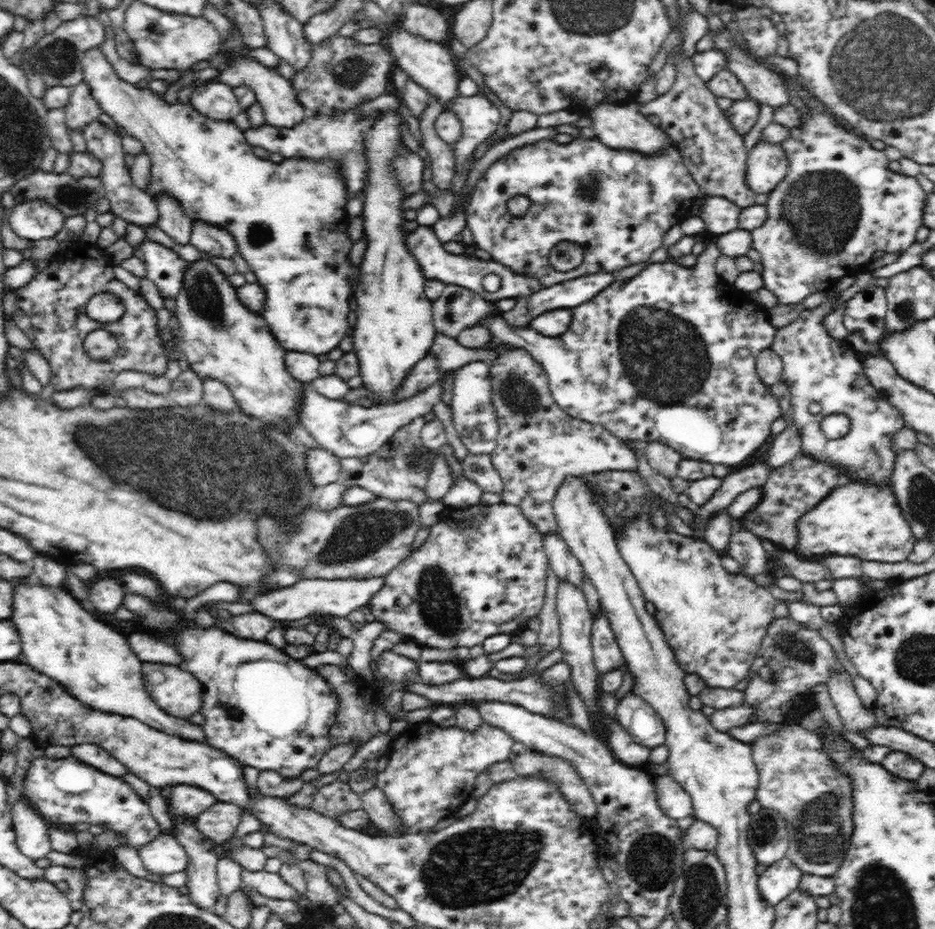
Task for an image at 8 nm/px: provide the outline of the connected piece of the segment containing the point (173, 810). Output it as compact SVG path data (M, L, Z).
M178 784L172 789L168 813L173 818L197 818L216 801L217 798L211 792L191 784Z

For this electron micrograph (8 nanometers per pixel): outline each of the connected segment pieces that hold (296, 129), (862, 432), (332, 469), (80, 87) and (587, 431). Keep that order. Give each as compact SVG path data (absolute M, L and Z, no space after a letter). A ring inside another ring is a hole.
M356 110L338 115L326 115L322 113L306 113L304 120L292 128L270 126L248 129L244 132L244 138L253 146L262 146L272 152L282 154L283 158L308 157L309 160L322 160L323 157L336 157L341 160L341 172L344 172L347 200L362 192L362 184L366 184L366 156L362 156L362 132L366 132L366 124L370 124L370 115L360 117Z
M848 276L840 278L835 284L837 293L829 296L818 307L805 309L792 324L779 328L770 348L781 358L782 380L794 382L790 384L791 407L794 408L794 412L790 416L789 423L796 425L800 431L803 454L831 464L831 467L842 476L843 482L863 482L871 484L871 487L885 487L892 480L894 464L898 458L898 450L894 447L894 435L906 426L905 420L900 411L883 398L878 389L872 388L870 382L866 380L866 375L858 371L858 352L854 351L852 344L846 338L834 339L822 323L822 320L835 310L832 306L836 304L836 298L841 292L848 290L851 284L852 278ZM831 414L844 414L850 419L848 434L839 440L826 438L821 429L822 420Z
M328 449L309 450L306 456L306 469L309 470L310 481L314 488L326 487L340 477L341 459Z
M83 82L71 86L70 98L67 106L64 106L65 124L64 129L73 128L82 132L82 128L102 113L100 104L94 100L90 93L89 85Z
M517 347L508 349L489 363L489 369L492 377L492 404L499 424L497 448L491 455L491 460L503 483L501 503L520 508L540 534L554 534L559 530L552 502L564 478L571 475L591 476L594 472L637 470L638 460L632 447L620 441L601 424L578 420L556 404L549 390L547 374L529 352Z

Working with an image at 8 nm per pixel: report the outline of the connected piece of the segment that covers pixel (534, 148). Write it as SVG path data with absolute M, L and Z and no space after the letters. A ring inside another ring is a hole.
M576 136L572 141L566 144L560 144L555 140L543 140L535 141L534 144L519 145L518 148L510 150L506 153L506 156L499 157L494 161L484 172L483 175L477 180L471 199L466 206L467 226L468 230L472 231L474 235L474 241L477 248L486 250L491 256L491 260L499 262L500 264L509 265L514 272L529 273L529 276L537 276L537 279L541 281L541 286L549 287L552 284L560 284L566 280L572 280L572 278L580 278L580 276L588 276L588 274L596 274L596 272L618 272L626 266L632 266L632 264L640 264L640 262L647 262L652 252L658 250L663 245L663 239L665 232L670 230L670 227L676 226L682 222L684 216L690 216L689 209L694 202L702 195L701 190L693 180L693 176L690 174L689 169L682 160L682 153L678 151L678 144L672 142L672 144L661 154L650 155L644 154L638 151L629 151L626 149L613 149L605 144L602 144L600 140L596 138L578 138ZM514 196L526 196L530 199L531 206L524 216L511 215L506 207L506 202ZM668 200L672 202L674 200L674 208L676 212L682 212L678 214L680 218L672 218L672 220L666 220L668 218ZM559 243L575 243L582 249L583 258L582 264L578 265L578 268L572 268L568 272L558 272L549 263L549 252L556 247Z

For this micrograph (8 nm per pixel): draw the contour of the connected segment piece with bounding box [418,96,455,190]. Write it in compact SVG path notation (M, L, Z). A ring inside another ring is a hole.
M429 96L428 103L428 108L418 118L422 144L430 156L431 180L439 189L445 190L450 188L455 173L455 154L453 147L438 136L434 126L445 108L434 96Z

